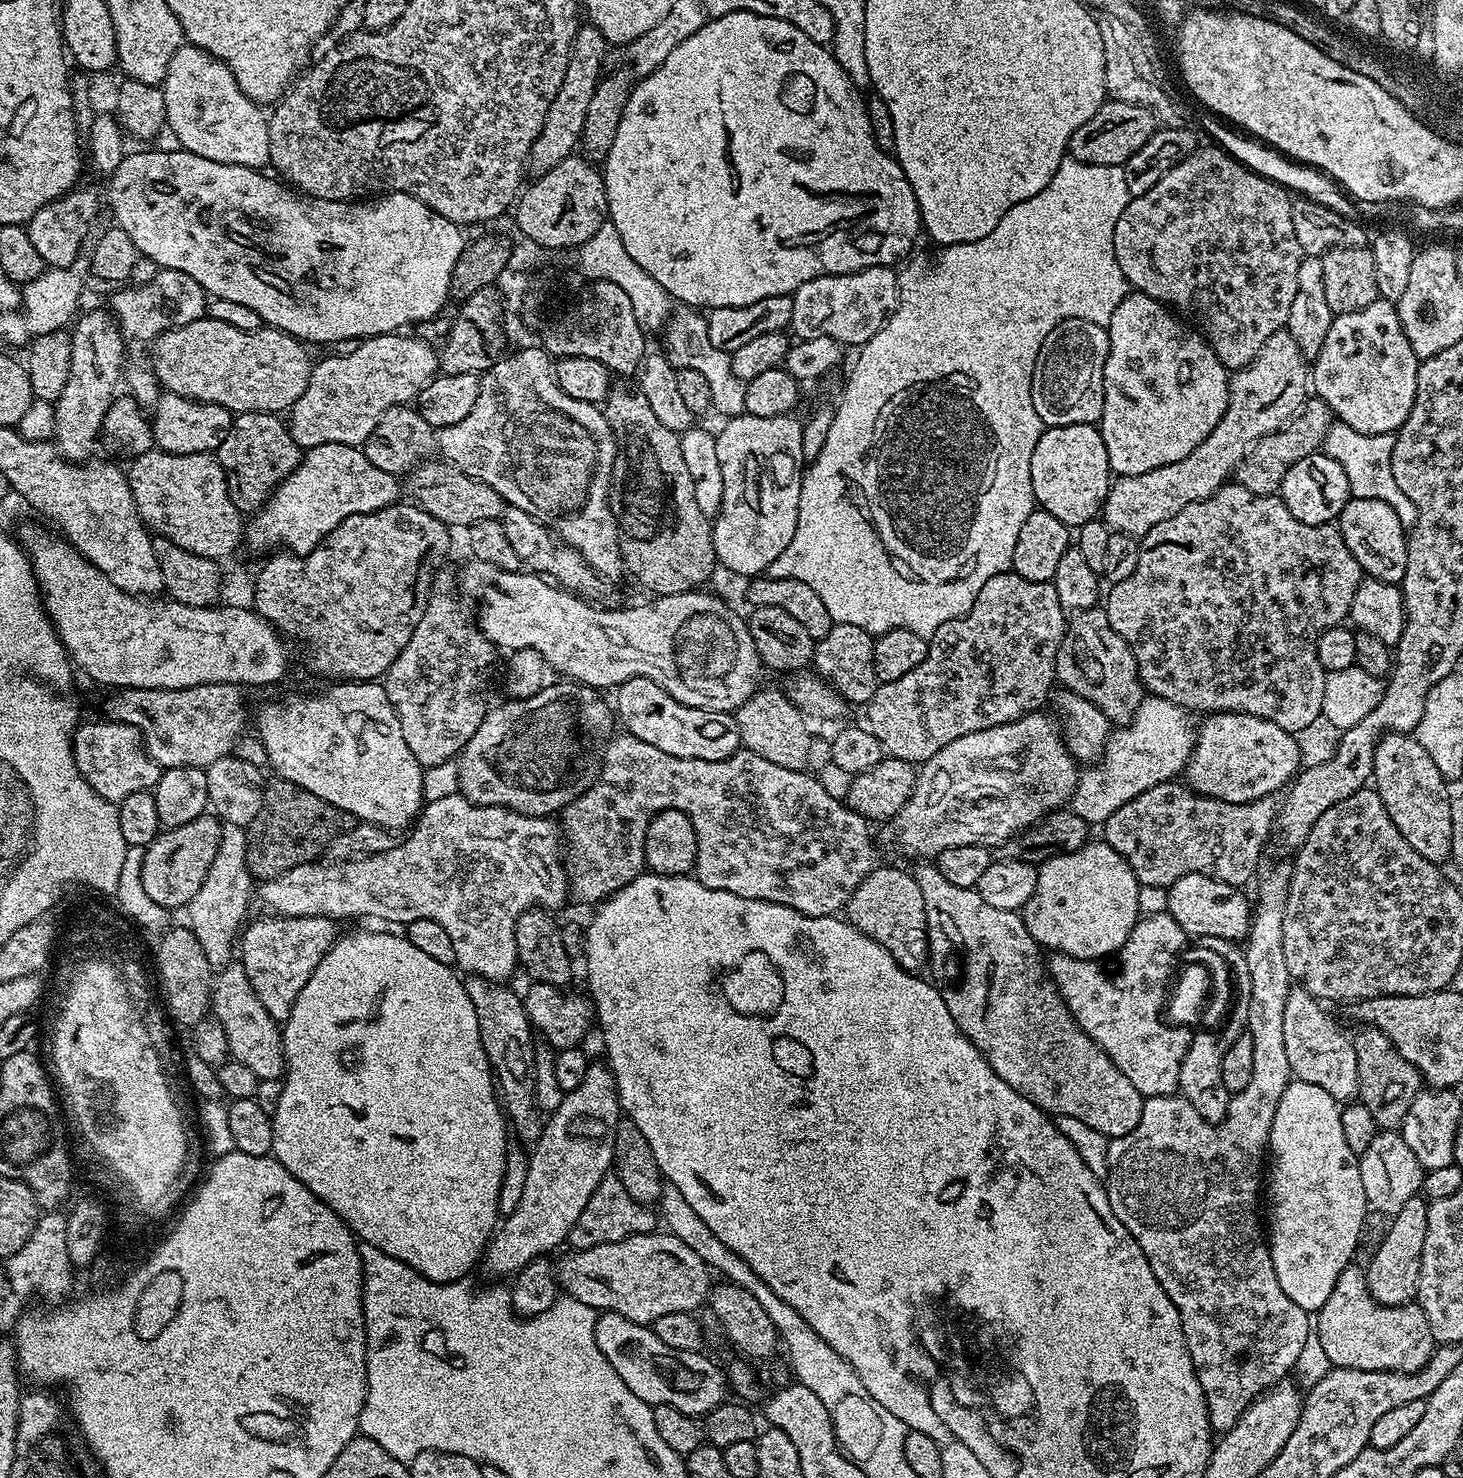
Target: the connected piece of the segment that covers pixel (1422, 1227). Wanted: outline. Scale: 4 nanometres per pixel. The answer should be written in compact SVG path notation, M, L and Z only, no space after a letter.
M1417 1194L1410 1198L1410 1202L1402 1205L1402 1210L1398 1210L1387 1221L1388 1229L1384 1232L1384 1237L1380 1240L1380 1245L1376 1248L1376 1253L1372 1256L1372 1261L1366 1265L1366 1275L1369 1292L1373 1299L1386 1307L1398 1307L1399 1304L1406 1304L1416 1300L1416 1287L1418 1286L1418 1274L1422 1270L1422 1246L1426 1244L1426 1218L1428 1217L1429 1201L1423 1195Z

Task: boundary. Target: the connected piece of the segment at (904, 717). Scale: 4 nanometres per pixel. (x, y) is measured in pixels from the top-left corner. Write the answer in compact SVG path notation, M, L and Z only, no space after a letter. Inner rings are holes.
M1011 570L990 578L990 582L986 582L986 586L982 586L982 590L978 590L978 598L974 602L974 606L970 606L970 610L965 616L959 616L946 622L946 626L938 626L938 630L928 640L926 658L922 658L922 662L918 666L914 666L914 670L910 670L910 674L902 674L902 678L880 684L877 687L866 705L867 728L872 731L874 738L878 738L878 742L891 759L904 760L908 764L919 766L925 764L930 758L934 758L934 754L938 754L938 750L942 750L942 746L950 746L950 742L954 742L966 734L974 734L978 730L986 730L999 724L1009 724L1022 718L1028 712L1043 709L1045 707L1043 704L1046 704L1054 688L1058 646L1064 637L1065 627L1066 609L1058 602L1058 590L1051 582L1030 582Z

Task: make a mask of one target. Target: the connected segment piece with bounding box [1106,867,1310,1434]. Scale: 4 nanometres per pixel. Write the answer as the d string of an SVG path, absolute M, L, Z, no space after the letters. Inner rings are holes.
M1287 867L1276 868L1260 884L1260 901L1255 901L1254 915L1252 917L1252 927L1248 929L1246 943L1243 945L1246 966L1250 966L1250 1014L1248 1015L1247 1031L1252 1036L1254 1042L1254 1074L1250 1074L1250 1082L1246 1085L1246 1090L1235 1093L1228 1101L1228 1116L1221 1120L1219 1124L1212 1124L1190 1102L1186 1097L1173 1094L1170 1096L1150 1096L1145 1099L1142 1106L1142 1118L1138 1118L1138 1126L1130 1130L1130 1134L1114 1136L1108 1142L1108 1174L1106 1177L1106 1187L1110 1198L1110 1210L1130 1230L1134 1242L1146 1254L1146 1262L1150 1262L1150 1270L1154 1270L1154 1278L1166 1290L1170 1302L1178 1310L1178 1318L1182 1318L1182 1334L1186 1334L1186 1346L1190 1350L1190 1358L1194 1362L1194 1370L1198 1374L1198 1382L1202 1382L1202 1390L1206 1394L1208 1403L1208 1417L1212 1423L1212 1431L1216 1434L1223 1434L1230 1431L1242 1418L1242 1414L1254 1403L1259 1396L1276 1387L1285 1379L1284 1376L1295 1369L1298 1362L1298 1354L1302 1354L1302 1346L1306 1346L1306 1338L1310 1331L1310 1314L1306 1309L1298 1306L1282 1290L1281 1283L1274 1272L1274 1262L1271 1261L1271 1250L1269 1241L1265 1233L1260 1233L1260 1216L1256 1213L1256 1199L1262 1196L1262 1176L1260 1180L1260 1167L1266 1164L1266 1149L1269 1147L1271 1138L1271 1126L1274 1124L1275 1110L1278 1109L1278 1102L1282 1099L1283 1091L1286 1090L1289 1081L1293 1079L1290 1070L1290 1061L1286 1059L1286 1041L1284 1040L1282 1017L1286 1011L1286 998L1288 992L1294 987L1294 981L1290 973L1286 970L1286 954L1282 951L1282 918L1286 914L1286 898L1288 897L1288 878L1290 872Z

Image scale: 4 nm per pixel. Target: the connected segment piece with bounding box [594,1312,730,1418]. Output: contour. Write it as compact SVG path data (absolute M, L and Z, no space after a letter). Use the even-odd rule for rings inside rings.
M600 1312L597 1315L596 1325L594 1326L594 1342L598 1342L598 1350L602 1350L606 1362L610 1362L610 1366L614 1366L614 1370L618 1370L618 1378L622 1378L622 1382L626 1382L626 1386L630 1386L630 1390L634 1390L634 1394L638 1394L638 1398L642 1398L642 1402L653 1406L658 1404L662 1406L674 1406L674 1410L682 1410L682 1414L703 1418L708 1415L710 1410L714 1410L717 1406L729 1399L730 1385L726 1379L726 1372L723 1367L719 1368L710 1357L704 1356L705 1353L703 1351L687 1352L686 1350L672 1350L670 1346L666 1346L666 1342L662 1342L662 1338L658 1338L658 1334L652 1332L649 1325L630 1322L630 1318L622 1318L622 1314Z

